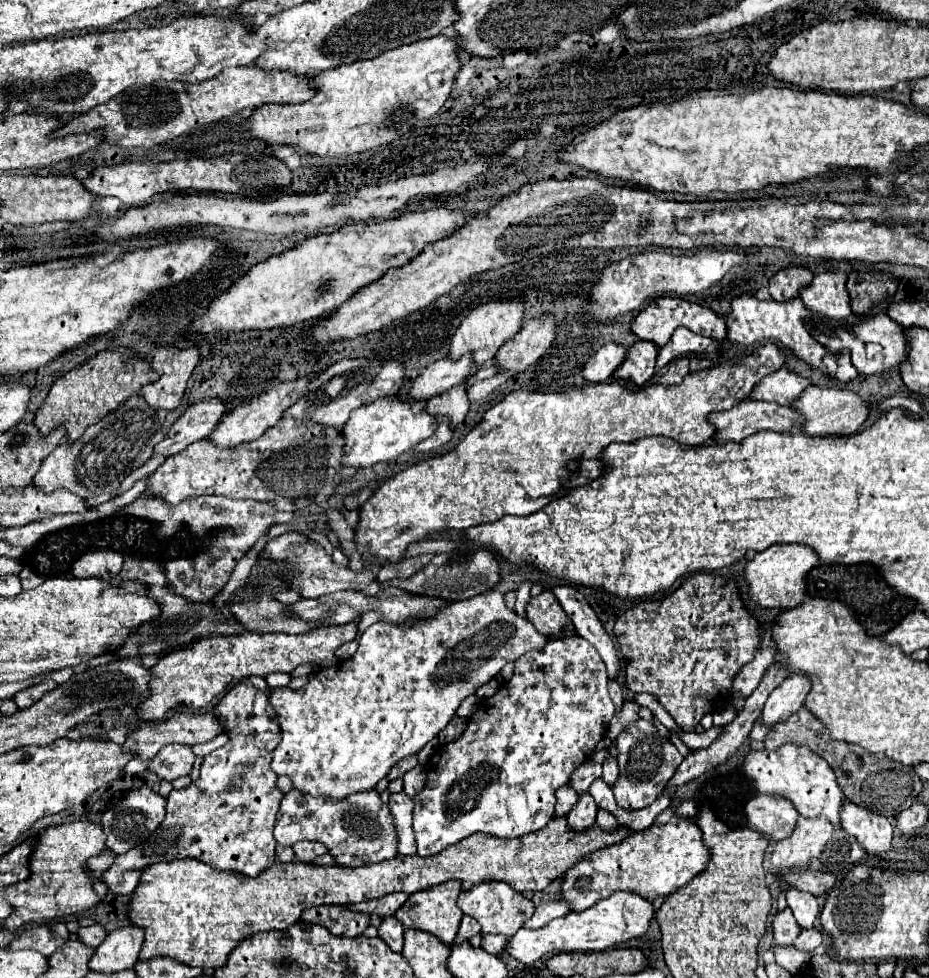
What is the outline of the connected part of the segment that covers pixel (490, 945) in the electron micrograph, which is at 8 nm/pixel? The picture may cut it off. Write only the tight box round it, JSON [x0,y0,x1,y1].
[481,934,507,954]

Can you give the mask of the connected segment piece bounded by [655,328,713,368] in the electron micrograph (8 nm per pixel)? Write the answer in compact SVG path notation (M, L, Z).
M677 328L677 330L673 332L671 340L669 340L663 348L659 348L655 366L657 366L657 368L663 368L665 364L669 364L671 360L675 360L675 358L679 358L679 356L703 354L711 342L713 342L713 340L707 338L707 336L697 336L697 334L693 334L691 330L687 330L687 328Z

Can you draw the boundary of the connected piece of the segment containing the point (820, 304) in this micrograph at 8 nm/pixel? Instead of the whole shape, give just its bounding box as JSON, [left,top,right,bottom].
[799,272,851,322]

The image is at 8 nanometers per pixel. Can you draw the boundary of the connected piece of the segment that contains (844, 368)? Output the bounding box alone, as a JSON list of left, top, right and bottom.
[833,350,857,382]

